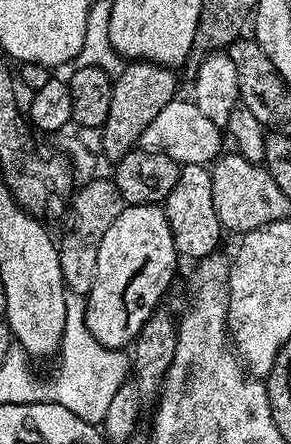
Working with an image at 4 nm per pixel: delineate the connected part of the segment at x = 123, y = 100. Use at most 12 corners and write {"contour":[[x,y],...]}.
{"contour":[[149,60],[112,81],[103,158],[133,151],[158,110],[177,99],[176,74]]}

